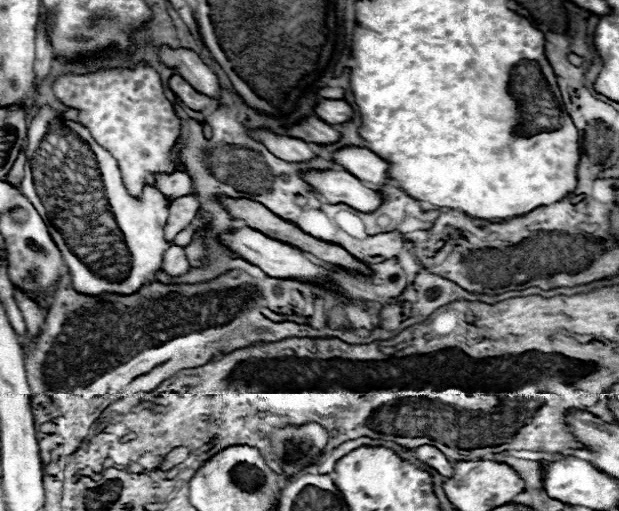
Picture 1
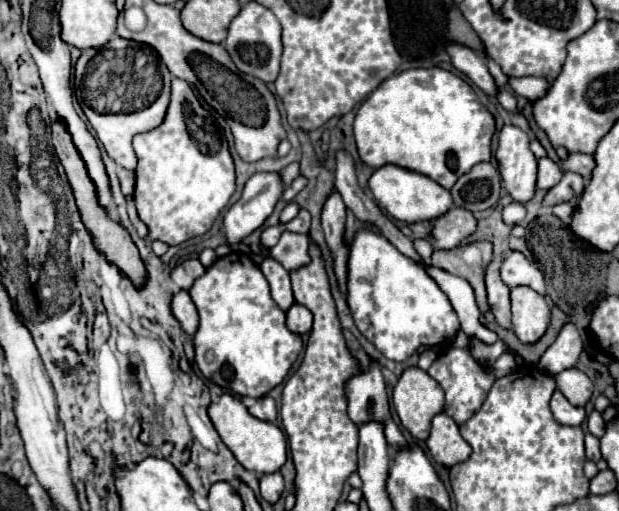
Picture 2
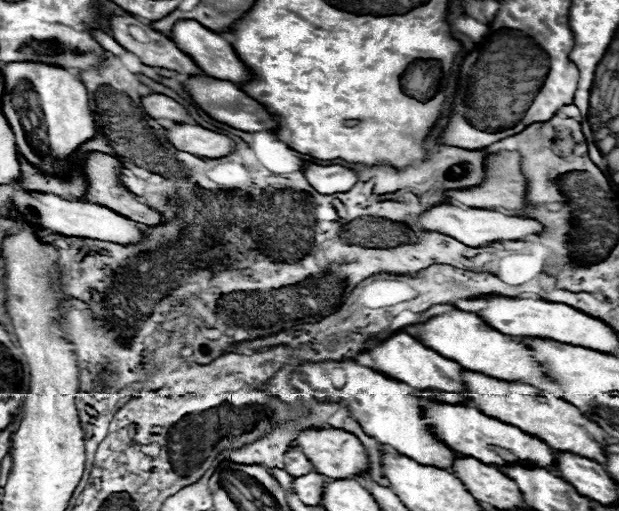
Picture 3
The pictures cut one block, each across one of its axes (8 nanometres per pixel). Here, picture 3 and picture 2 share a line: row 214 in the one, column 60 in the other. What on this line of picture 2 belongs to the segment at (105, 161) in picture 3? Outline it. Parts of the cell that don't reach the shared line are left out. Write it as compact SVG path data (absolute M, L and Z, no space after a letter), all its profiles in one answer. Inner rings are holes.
M54 122L54 124L52 124L52 144L54 144L54 150L56 150L56 154L58 154L60 162L62 162L62 166L64 166L64 172L66 172L66 176L68 176L68 184L70 184L72 194L74 194L74 198L76 198L76 206L78 206L80 218L82 218L82 222L84 222L88 234L92 236L96 250L98 250L110 264L114 264L122 274L126 274L136 288L142 288L142 286L146 284L146 266L144 266L144 262L142 262L142 258L140 258L140 254L138 254L138 248L136 248L134 242L130 240L130 234L128 234L116 220L112 220L112 218L106 214L106 210L98 204L98 200L96 200L96 188L94 188L92 180L88 178L86 166L84 166L84 162L82 162L82 158L80 158L80 154L78 154L78 150L76 150L76 146L72 144L72 138L70 138L70 134L66 132L66 126L64 126L62 122Z

